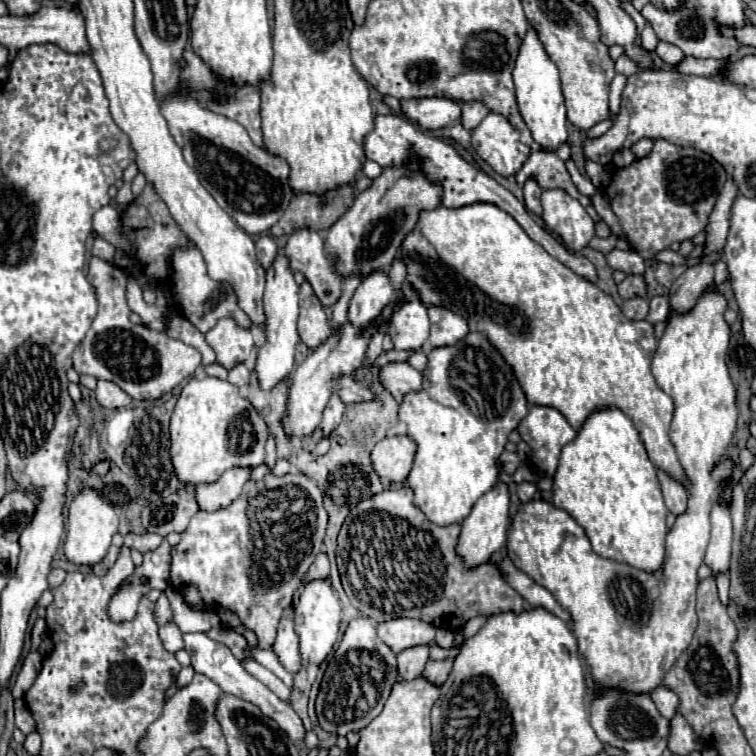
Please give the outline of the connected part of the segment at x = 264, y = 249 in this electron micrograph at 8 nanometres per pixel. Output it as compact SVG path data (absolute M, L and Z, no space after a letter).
M260 235L260 239L256 241L256 253L258 253L258 259L264 265L264 269L274 261L276 251L278 251L276 241L270 235Z

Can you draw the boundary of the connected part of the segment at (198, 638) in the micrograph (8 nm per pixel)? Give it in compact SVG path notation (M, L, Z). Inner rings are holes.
M184 633L182 639L184 639L184 649L186 649L186 651L190 653L190 657L192 657L192 667L194 667L196 673L202 673L202 675L210 677L212 681L216 681L224 693L236 695L236 697L240 697L240 699L244 699L244 701L250 701L250 703L254 703L256 707L260 707L260 711L262 711L266 717L274 719L274 721L280 725L280 729L284 729L286 735L288 735L294 743L304 741L304 733L306 733L306 731L304 731L302 719L296 715L296 711L294 711L286 701L282 701L276 693L272 693L264 683L260 683L256 677L252 677L252 675L238 663L238 659L230 653L228 647L224 647L222 643L214 643L212 639L206 637L206 633Z

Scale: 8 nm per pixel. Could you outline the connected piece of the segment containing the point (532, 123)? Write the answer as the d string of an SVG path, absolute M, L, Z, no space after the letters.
M528 27L526 37L522 39L516 65L512 71L512 79L516 85L516 101L520 105L520 113L534 137L536 143L546 147L548 151L556 151L560 143L566 141L566 107L564 107L564 95L560 87L560 75L552 59L548 57L542 41L538 39L538 33L534 27Z

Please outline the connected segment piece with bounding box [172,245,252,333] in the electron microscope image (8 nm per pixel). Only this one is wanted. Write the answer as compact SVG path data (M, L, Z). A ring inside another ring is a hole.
M194 245L176 247L172 251L172 295L182 309L182 315L202 333L210 331L222 317L232 317L242 327L252 325L248 315L238 307L236 295L232 293L232 289L226 283L218 283L218 281L210 279L202 253Z

